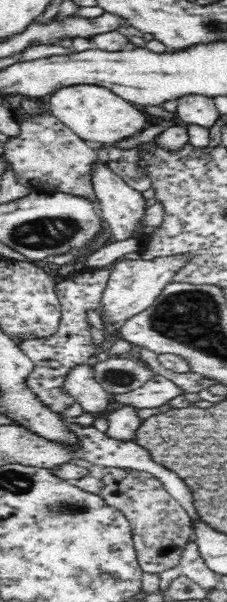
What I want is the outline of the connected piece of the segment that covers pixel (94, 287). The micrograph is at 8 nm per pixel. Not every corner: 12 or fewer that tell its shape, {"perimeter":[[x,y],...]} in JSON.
{"perimeter":[[110,270],[56,275],[58,332],[18,340],[26,385],[53,412],[75,400],[66,375],[95,356],[87,310],[100,312]]}

